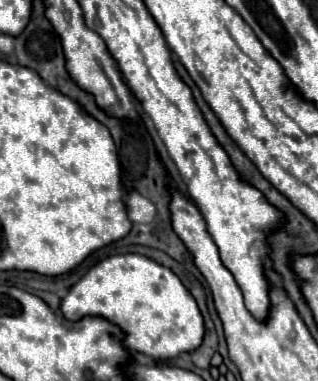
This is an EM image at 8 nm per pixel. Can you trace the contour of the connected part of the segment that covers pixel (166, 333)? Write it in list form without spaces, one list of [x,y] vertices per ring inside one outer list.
[[[141,254],[109,256],[95,264],[61,300],[67,320],[101,316],[123,330],[123,346],[155,360],[169,360],[181,352],[195,350],[205,334],[203,316],[195,298],[181,280],[165,266]]]

